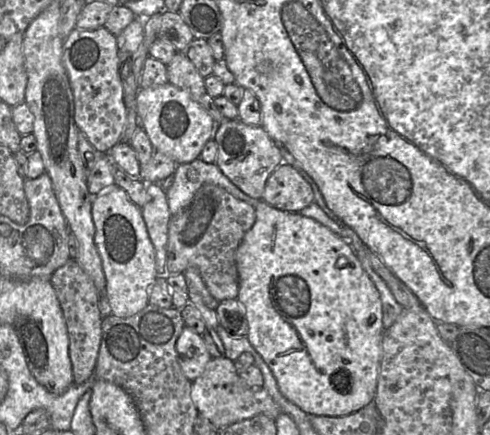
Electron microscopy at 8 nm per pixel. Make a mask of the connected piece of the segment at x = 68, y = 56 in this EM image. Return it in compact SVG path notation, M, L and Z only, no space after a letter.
M75 27L64 40L62 59L74 97L75 124L97 151L109 153L114 145L121 142L126 124L117 37L105 27L96 30Z

